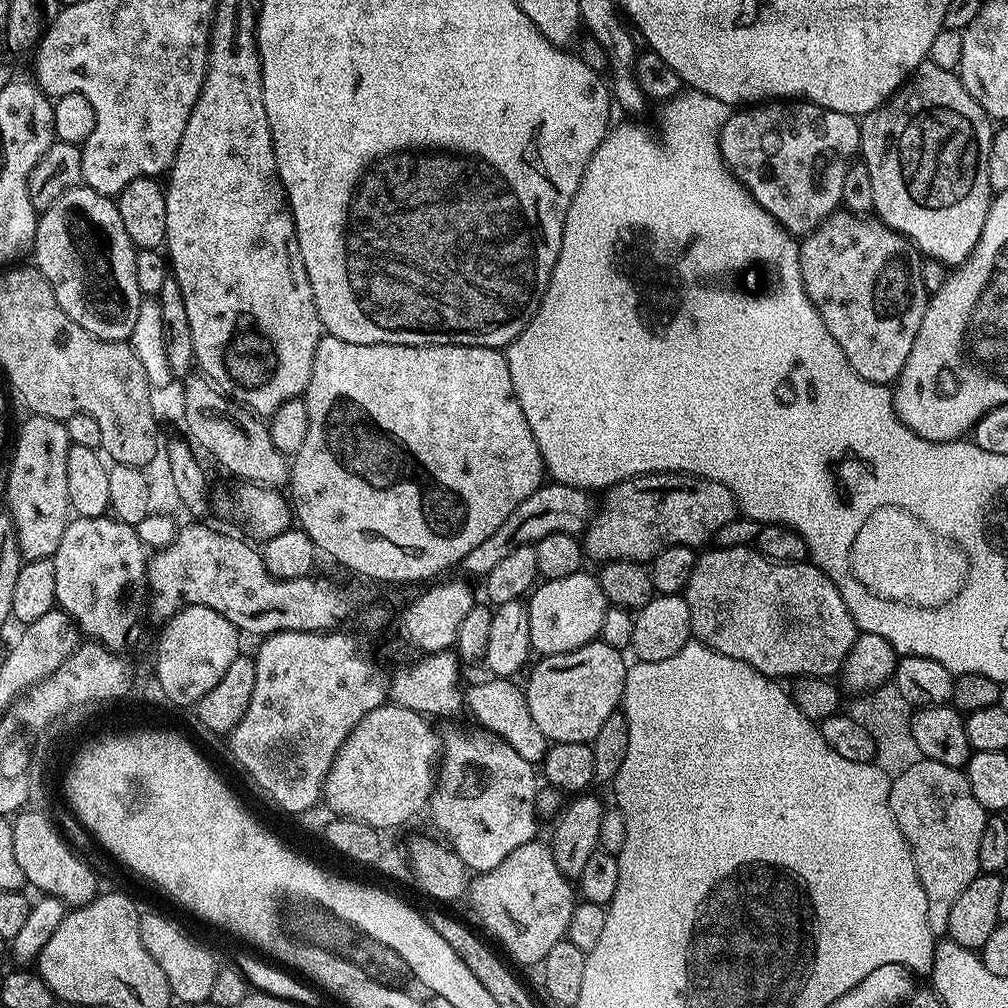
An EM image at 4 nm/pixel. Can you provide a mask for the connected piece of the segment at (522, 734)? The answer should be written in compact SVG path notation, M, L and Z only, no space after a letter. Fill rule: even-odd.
M487 678L480 680L477 684L467 685L466 688L466 708L472 711L472 716L477 720L479 727L483 731L497 736L506 746L511 746L514 751L526 762L534 766L543 761L544 755L548 753L550 741L538 730L538 725L534 723L534 718L530 714L530 706L524 697L524 688L516 685L512 678Z

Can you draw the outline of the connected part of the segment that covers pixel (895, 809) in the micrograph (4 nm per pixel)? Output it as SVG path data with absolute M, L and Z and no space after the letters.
M922 759L914 766L907 767L902 774L891 777L891 781L890 810L910 846L922 890L926 890L926 918L930 918L930 930L933 936L940 938L947 933L954 902L958 902L962 890L966 890L966 886L970 886L970 882L974 882L974 878L981 873L978 846L982 842L982 830L989 813L984 811L978 798L974 798L967 775L954 766L942 766L942 762Z

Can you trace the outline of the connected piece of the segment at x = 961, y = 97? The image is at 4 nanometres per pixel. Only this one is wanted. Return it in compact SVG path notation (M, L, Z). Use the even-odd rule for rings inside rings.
M930 59L924 60L892 95L892 99L865 114L859 125L858 156L870 174L875 215L888 228L907 236L917 253L927 259L945 266L963 264L982 234L994 195L988 173L994 124L966 90L959 75L942 70L942 66L934 66Z

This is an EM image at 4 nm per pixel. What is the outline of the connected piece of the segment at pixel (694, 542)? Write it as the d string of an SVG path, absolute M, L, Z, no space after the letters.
M651 472L649 476L634 476L612 485L607 489L606 496L608 501L604 510L593 515L592 523L586 529L587 551L596 552L600 562L651 562L658 553L675 544L699 549L738 514L734 494L725 484L687 474Z

